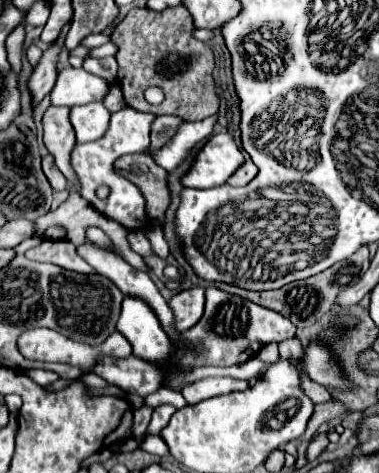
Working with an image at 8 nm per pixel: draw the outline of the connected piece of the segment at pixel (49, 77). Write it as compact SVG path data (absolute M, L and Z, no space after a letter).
M66 23L66 25L60 29L58 39L56 39L54 43L50 43L50 47L44 51L42 59L38 61L34 73L32 73L30 81L28 81L28 87L30 87L32 95L34 95L34 105L36 105L38 101L42 101L42 97L44 97L46 93L52 91L52 85L54 85L56 77L58 77L58 69L56 69L58 57L60 57L60 51L62 51L62 47L64 47L64 39L66 39L68 29L70 29L70 23Z

